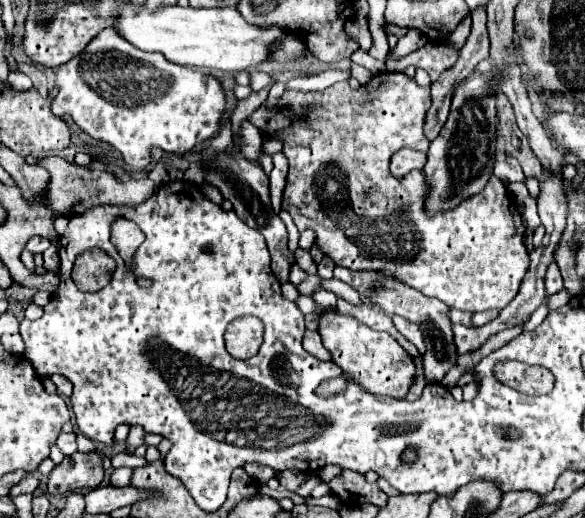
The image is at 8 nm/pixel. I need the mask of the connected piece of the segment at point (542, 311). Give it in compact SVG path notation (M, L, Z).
M546 298L531 315L530 319L526 321L526 325L524 325L524 331L532 331L532 329L538 327L538 325L540 325L544 321L548 314L548 301Z

